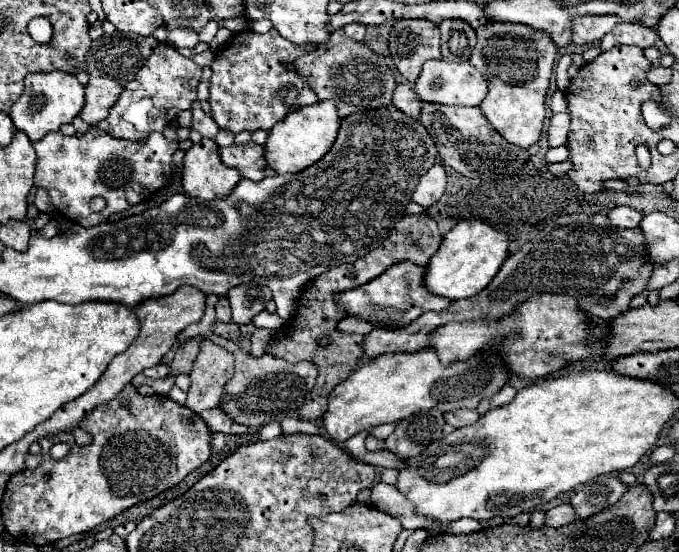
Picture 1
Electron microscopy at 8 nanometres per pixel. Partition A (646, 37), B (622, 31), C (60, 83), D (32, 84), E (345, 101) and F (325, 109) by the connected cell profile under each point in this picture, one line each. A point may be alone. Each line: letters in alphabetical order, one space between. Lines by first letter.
A B
C D
E
F

